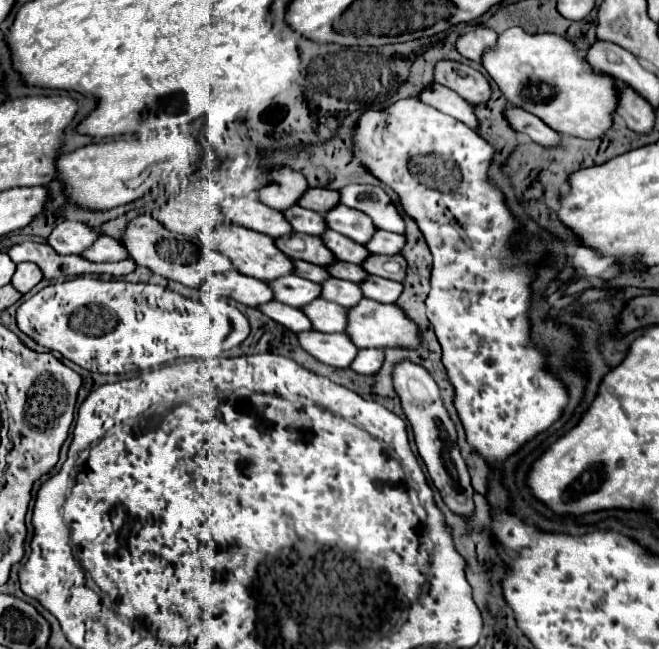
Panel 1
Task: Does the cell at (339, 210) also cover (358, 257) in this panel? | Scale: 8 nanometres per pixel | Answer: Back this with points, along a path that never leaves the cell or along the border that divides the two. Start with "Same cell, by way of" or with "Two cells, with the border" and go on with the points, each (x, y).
Two cells, with the border (327, 228), (349, 237), (352, 241), (356, 241), (356, 243), (364, 245)

